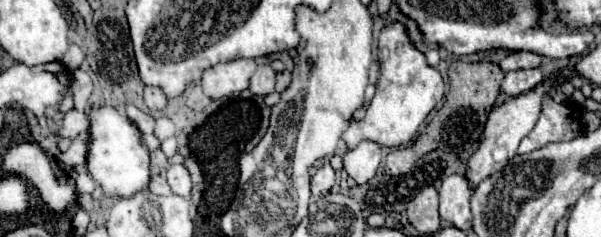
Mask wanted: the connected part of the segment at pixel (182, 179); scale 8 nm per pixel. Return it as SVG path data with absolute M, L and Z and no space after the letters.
M172 164L168 168L168 172L166 172L166 178L168 178L168 184L170 184L170 188L172 188L174 194L190 198L192 182L190 182L190 174L184 168L184 164Z

